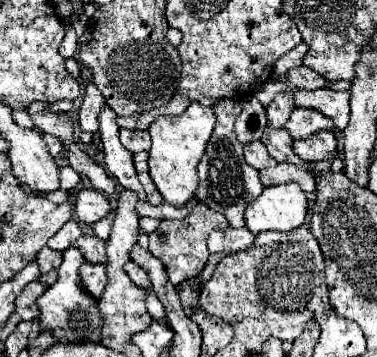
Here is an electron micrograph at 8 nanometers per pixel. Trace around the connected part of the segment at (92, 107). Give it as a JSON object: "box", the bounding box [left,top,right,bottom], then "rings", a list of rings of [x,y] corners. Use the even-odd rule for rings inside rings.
{"box":[79,84,103,134],"rings":[[[87,84],[85,94],[83,94],[83,102],[79,106],[79,126],[83,132],[95,134],[99,130],[97,116],[99,116],[101,106],[103,106],[101,92],[95,88],[95,84]]]}

